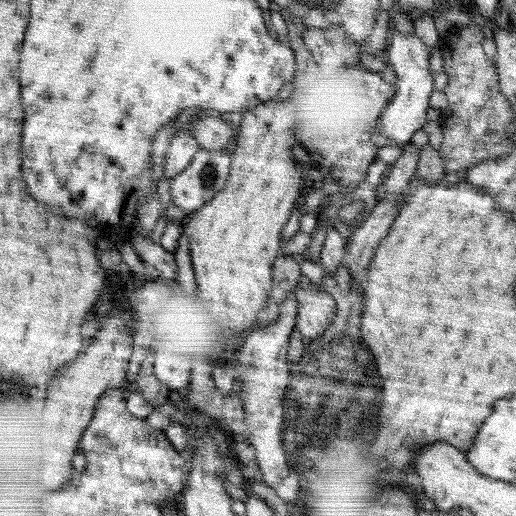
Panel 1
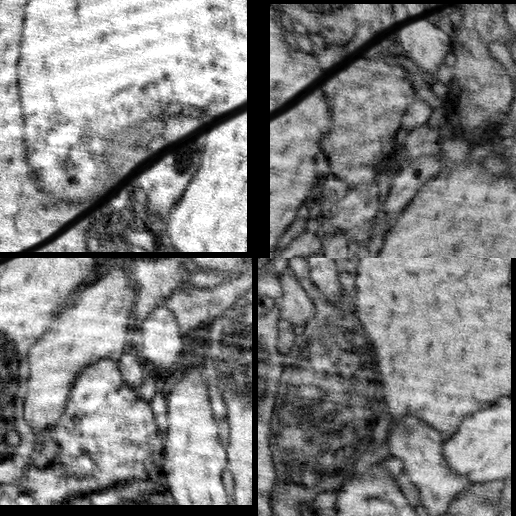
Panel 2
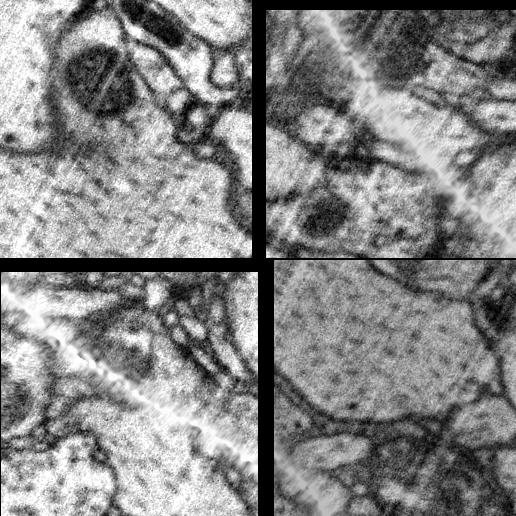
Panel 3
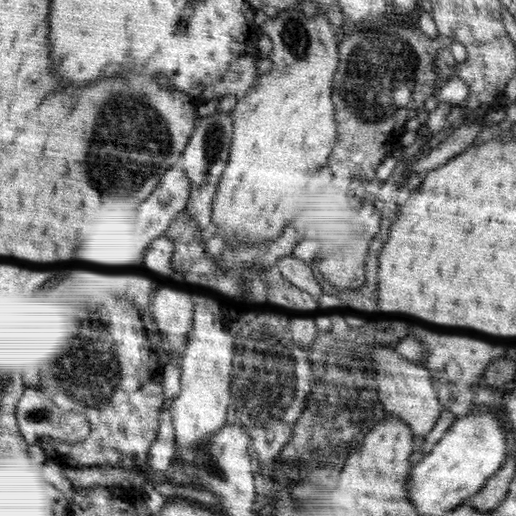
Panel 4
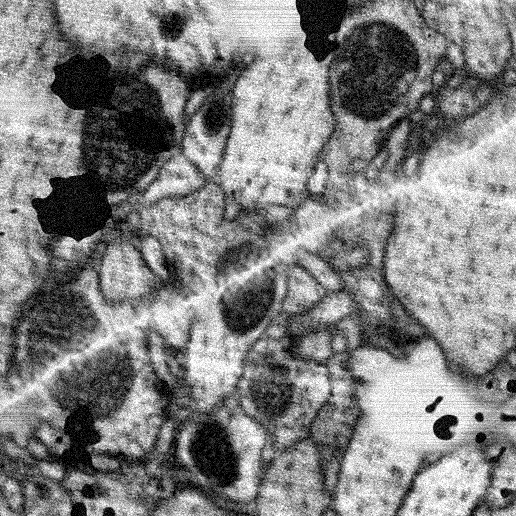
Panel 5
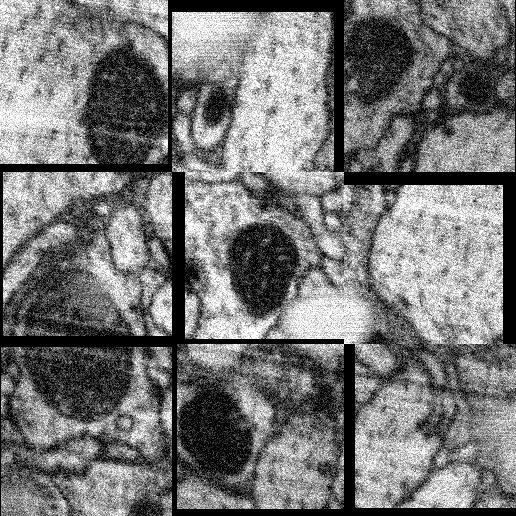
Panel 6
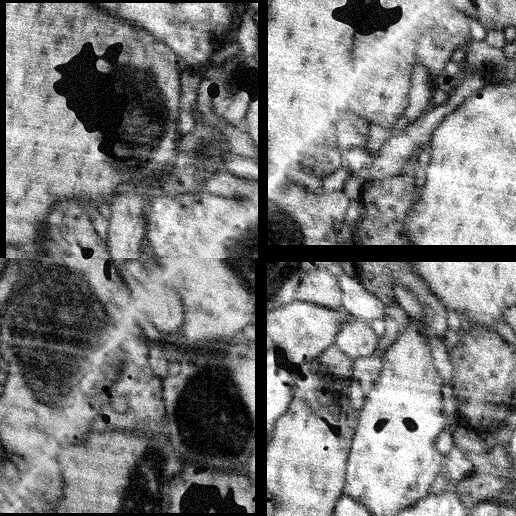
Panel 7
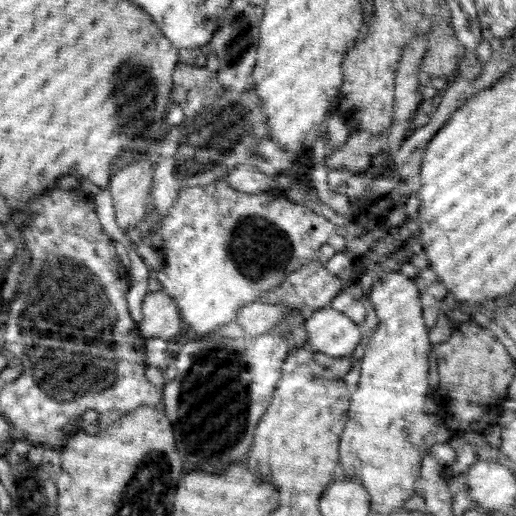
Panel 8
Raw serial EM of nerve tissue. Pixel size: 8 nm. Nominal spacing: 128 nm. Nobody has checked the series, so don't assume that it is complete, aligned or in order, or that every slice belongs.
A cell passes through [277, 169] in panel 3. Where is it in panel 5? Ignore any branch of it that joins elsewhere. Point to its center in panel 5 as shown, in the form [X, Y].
[124, 276]

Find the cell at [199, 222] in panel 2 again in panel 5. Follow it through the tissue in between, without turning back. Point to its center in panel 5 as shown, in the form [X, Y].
[282, 118]

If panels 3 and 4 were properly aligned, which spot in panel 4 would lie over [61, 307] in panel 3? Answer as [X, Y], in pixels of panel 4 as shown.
[397, 7]

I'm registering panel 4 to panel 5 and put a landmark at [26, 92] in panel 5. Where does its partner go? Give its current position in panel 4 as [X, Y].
[30, 99]

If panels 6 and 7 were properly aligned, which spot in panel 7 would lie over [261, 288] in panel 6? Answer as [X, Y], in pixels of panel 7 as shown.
[249, 285]

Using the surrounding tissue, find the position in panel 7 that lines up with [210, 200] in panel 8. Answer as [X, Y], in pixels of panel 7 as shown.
[212, 209]

